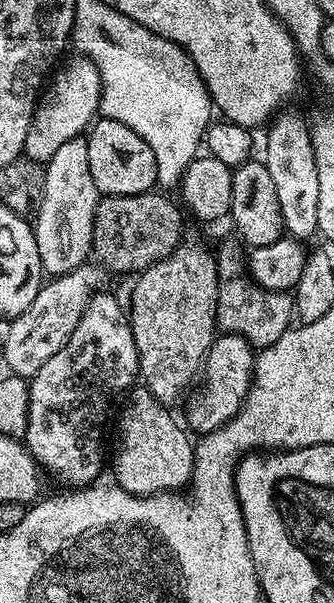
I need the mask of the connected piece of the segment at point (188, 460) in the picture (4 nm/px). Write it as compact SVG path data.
M133 387L125 402L120 416L120 441L116 444L117 485L136 496L160 495L187 487L195 464L195 445L187 429L178 424L172 410L158 402L148 388Z

